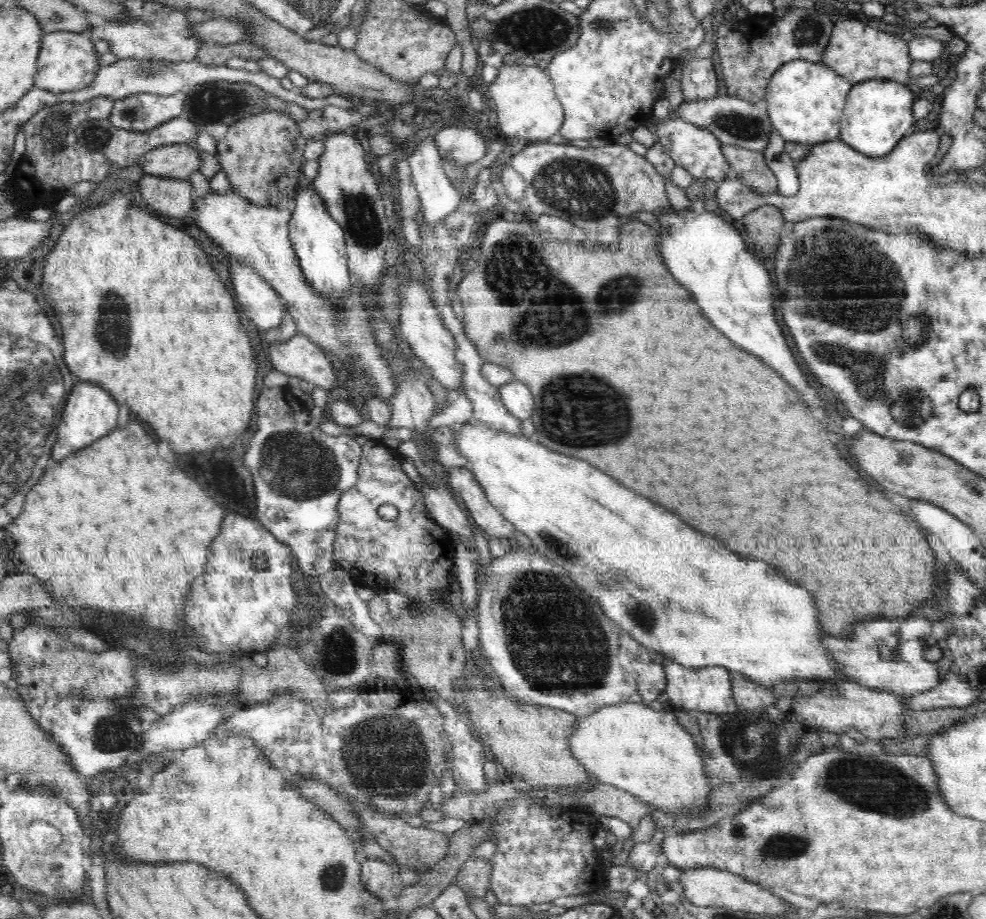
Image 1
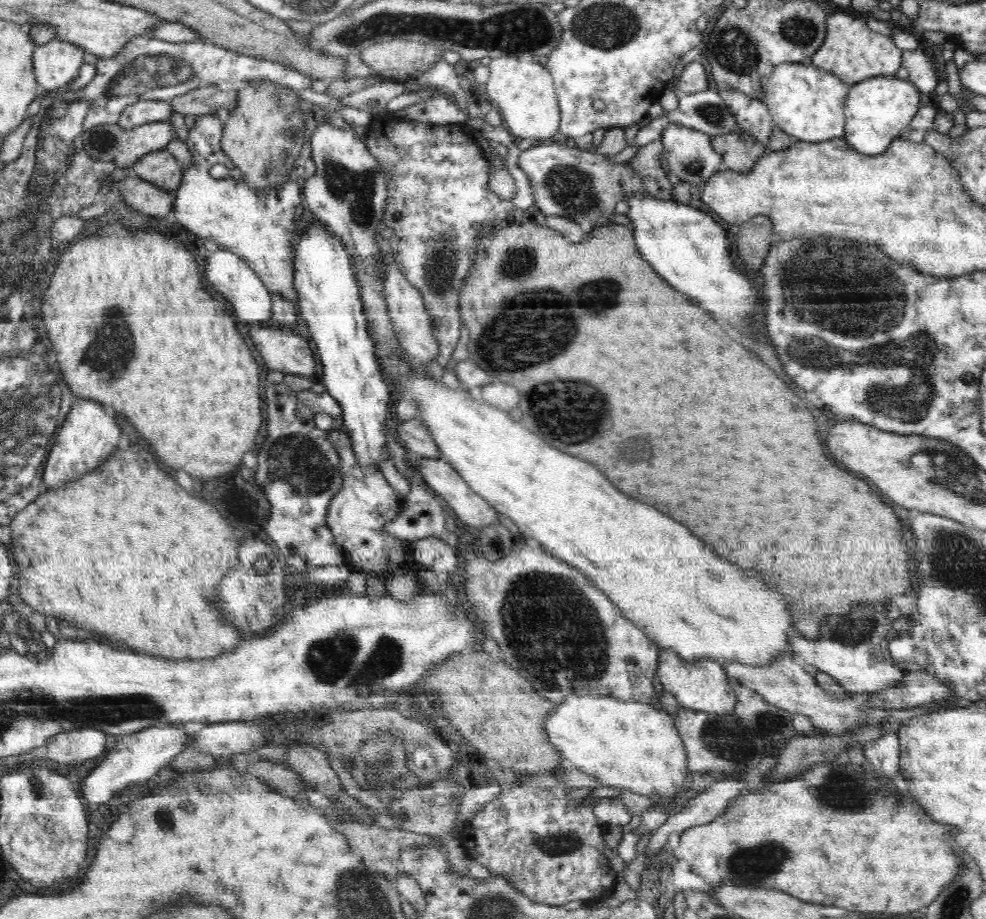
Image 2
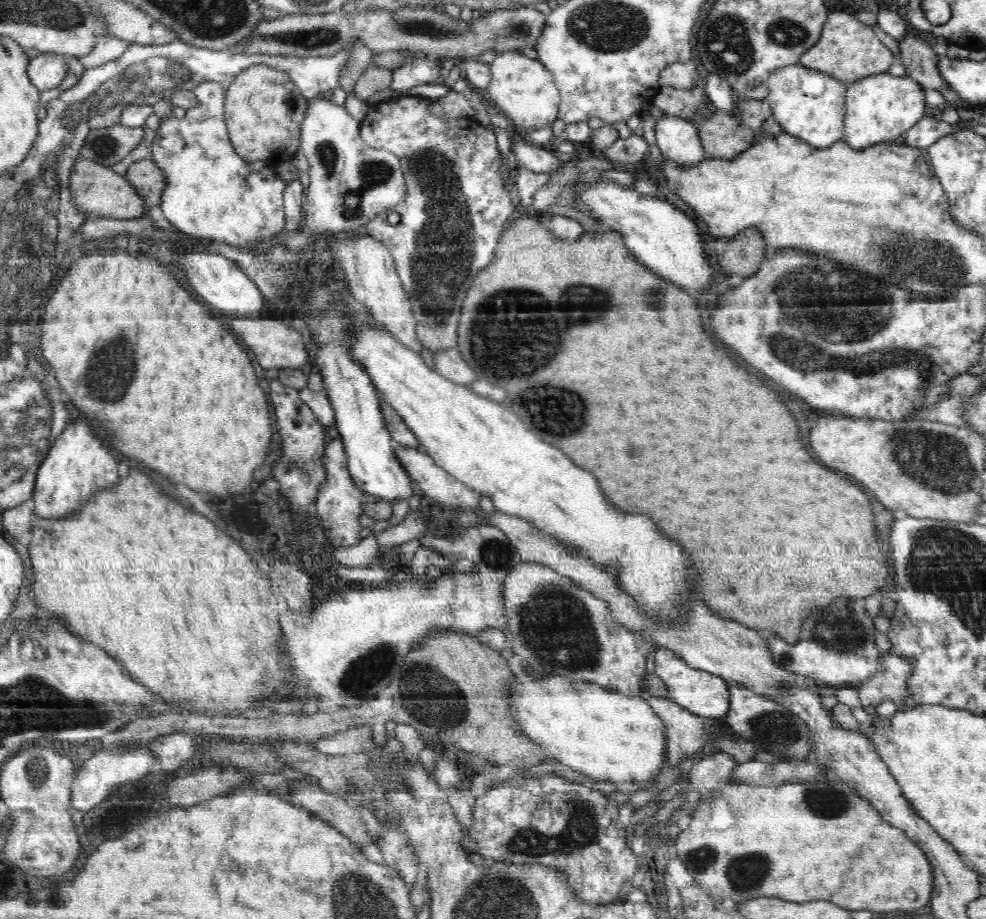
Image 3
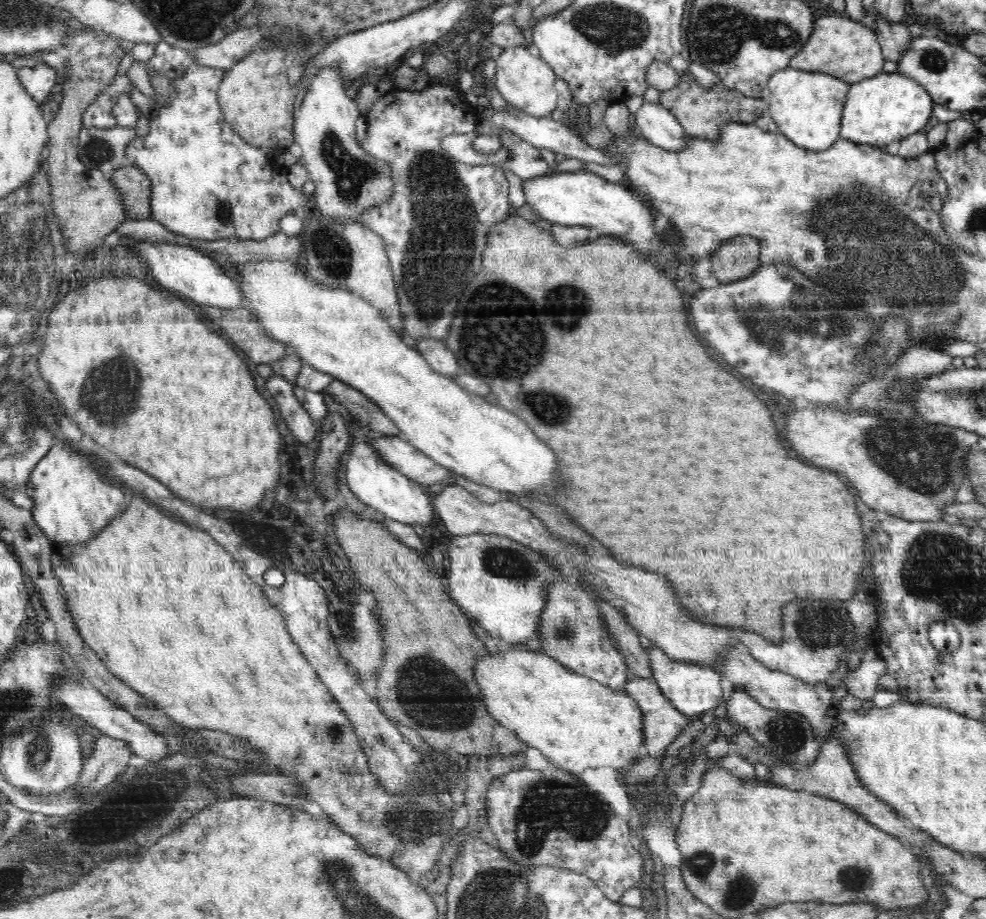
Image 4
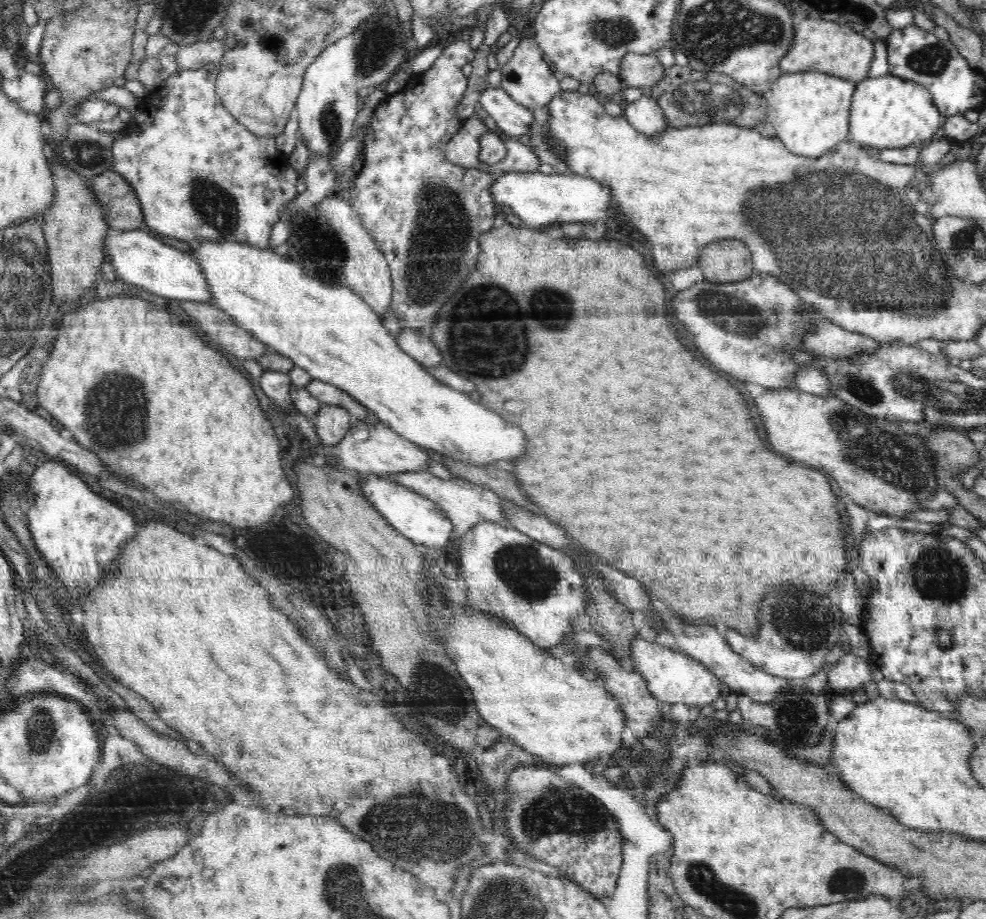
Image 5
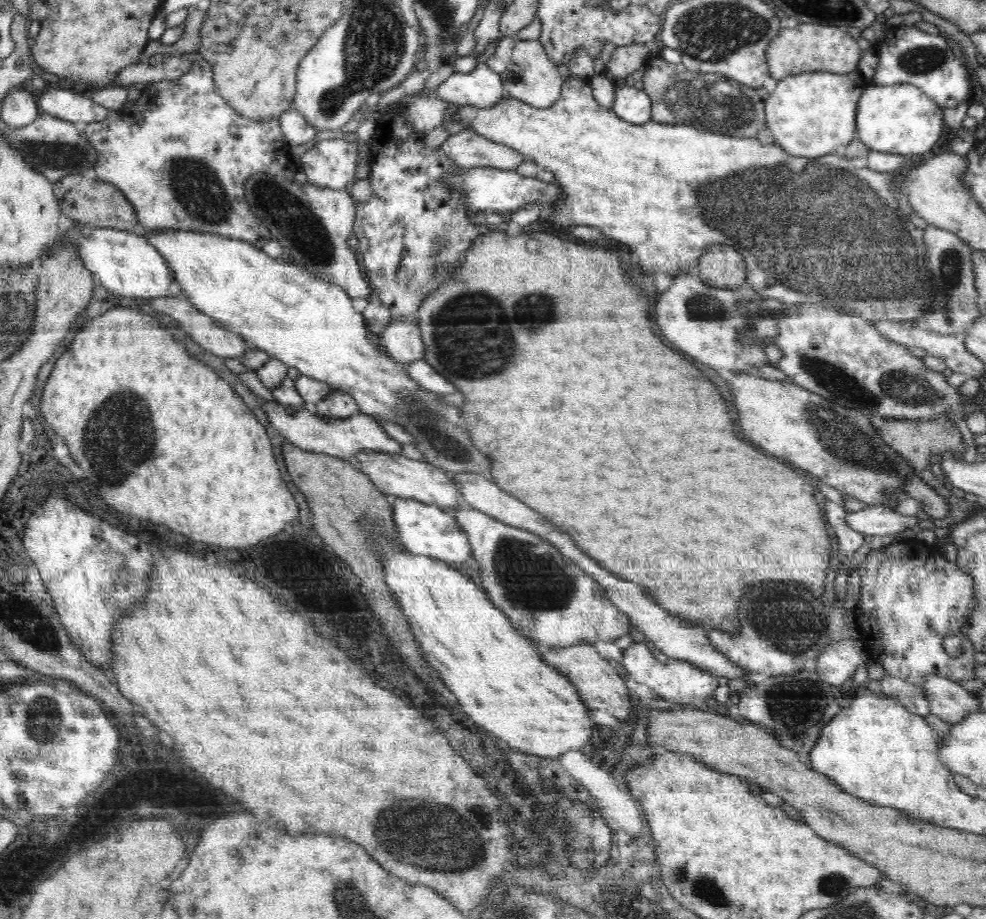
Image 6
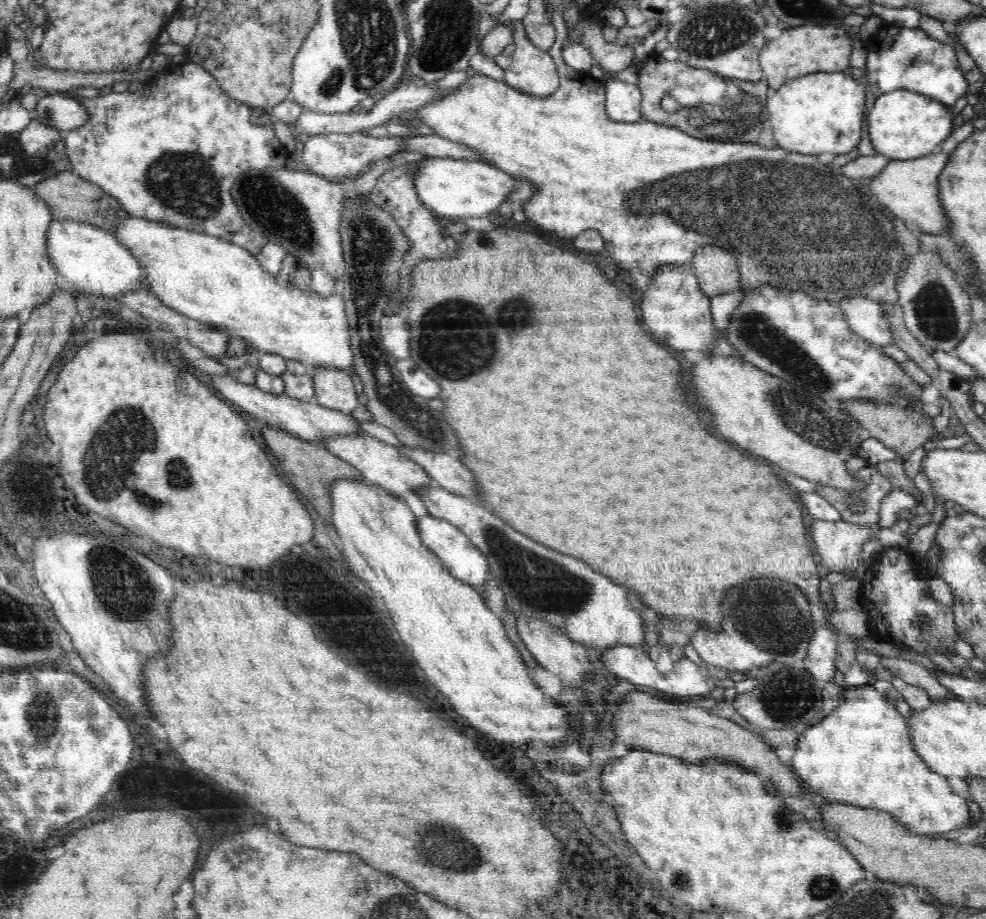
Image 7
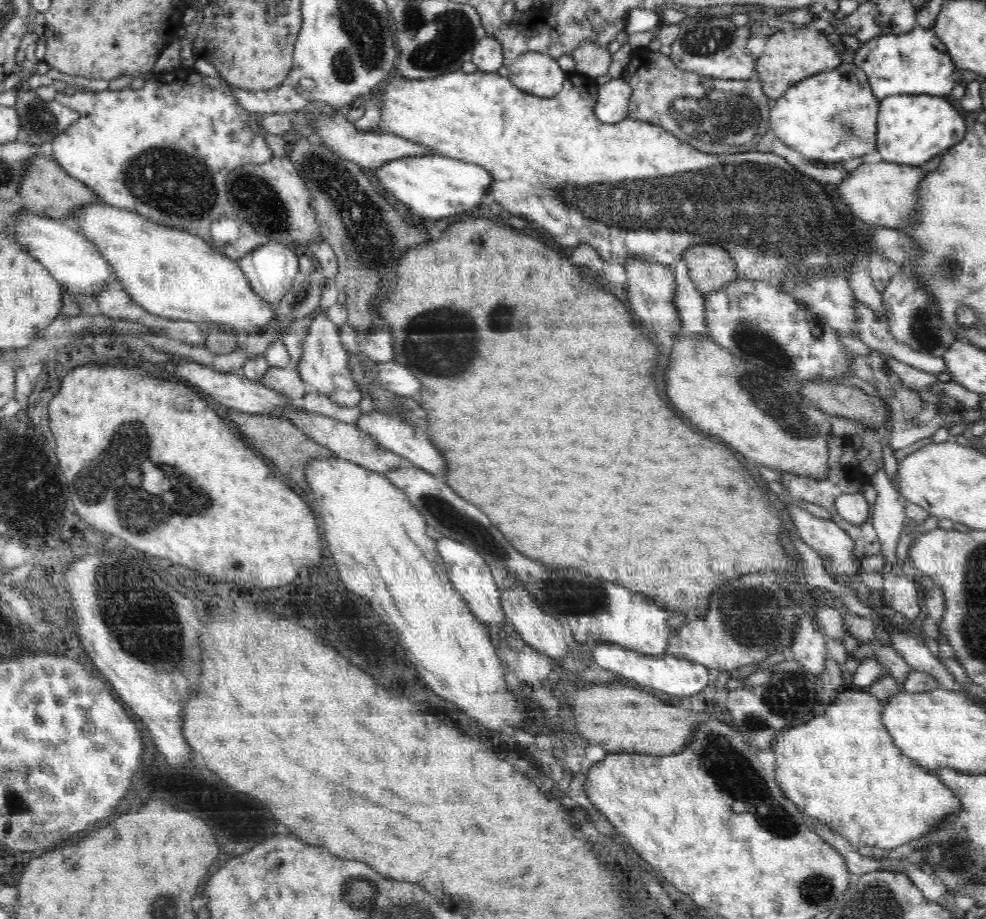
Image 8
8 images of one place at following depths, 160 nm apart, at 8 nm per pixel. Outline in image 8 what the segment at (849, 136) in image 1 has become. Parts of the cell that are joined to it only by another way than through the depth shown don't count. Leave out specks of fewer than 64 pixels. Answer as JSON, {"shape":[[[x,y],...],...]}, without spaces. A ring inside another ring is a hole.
{"shape":[[[895,95],[881,101],[876,117],[876,146],[883,161],[923,165],[966,137],[966,120],[942,96]]]}

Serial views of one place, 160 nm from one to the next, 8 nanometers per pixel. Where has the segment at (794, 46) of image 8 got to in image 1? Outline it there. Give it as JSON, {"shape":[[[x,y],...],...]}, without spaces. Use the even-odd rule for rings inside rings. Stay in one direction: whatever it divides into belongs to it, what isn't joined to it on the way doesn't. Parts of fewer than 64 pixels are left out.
{"shape":[[[846,19],[835,24],[821,64],[834,69],[853,85],[870,80],[885,79],[896,83],[908,83],[913,59],[906,40],[878,23],[866,24],[856,19]]]}

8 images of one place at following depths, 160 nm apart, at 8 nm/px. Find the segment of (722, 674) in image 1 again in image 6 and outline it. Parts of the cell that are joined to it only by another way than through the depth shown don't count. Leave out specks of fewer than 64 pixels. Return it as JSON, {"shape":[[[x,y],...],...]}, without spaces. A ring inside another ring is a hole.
{"shape":[[[634,642],[626,650],[623,650],[620,659],[622,666],[630,677],[634,678],[640,684],[646,684],[652,690],[655,690],[658,697],[678,704],[688,702],[702,702],[713,696],[714,690],[719,686],[718,677],[702,670],[700,667],[688,662],[687,660],[669,659],[666,664],[656,661],[652,655],[651,646]]]}

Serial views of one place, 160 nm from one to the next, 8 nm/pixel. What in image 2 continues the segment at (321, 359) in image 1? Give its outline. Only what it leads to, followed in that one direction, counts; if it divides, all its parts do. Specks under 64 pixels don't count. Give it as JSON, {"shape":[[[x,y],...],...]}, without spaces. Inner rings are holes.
{"shape":[[[270,323],[245,325],[256,350],[270,370],[302,374],[308,378],[316,374],[316,360],[312,350],[308,348],[308,338],[303,334],[297,334],[294,330],[284,331]]]}

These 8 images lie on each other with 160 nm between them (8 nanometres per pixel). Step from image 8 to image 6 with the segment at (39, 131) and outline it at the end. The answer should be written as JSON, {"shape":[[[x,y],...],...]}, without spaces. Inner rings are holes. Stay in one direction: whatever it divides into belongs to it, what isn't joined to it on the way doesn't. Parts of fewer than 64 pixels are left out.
{"shape":[[[80,89],[44,92],[38,99],[38,107],[42,113],[79,126],[100,123],[109,116],[109,110],[96,104],[92,98],[87,98]]]}

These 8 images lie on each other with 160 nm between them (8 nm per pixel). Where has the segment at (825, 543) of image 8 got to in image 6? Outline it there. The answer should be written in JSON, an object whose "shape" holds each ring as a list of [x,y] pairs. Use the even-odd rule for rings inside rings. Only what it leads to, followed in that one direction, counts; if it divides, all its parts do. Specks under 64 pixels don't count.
{"shape":[[[874,505],[846,515],[847,525],[856,530],[859,537],[899,535],[906,528],[916,529],[922,516],[902,516],[888,506]]]}

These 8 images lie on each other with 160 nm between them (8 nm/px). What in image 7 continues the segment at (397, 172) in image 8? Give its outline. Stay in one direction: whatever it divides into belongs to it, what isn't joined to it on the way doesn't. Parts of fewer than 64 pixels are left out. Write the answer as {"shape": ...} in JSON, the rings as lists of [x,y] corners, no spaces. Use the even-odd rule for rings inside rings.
{"shape":[[[429,157],[421,171],[417,172],[417,195],[441,218],[460,221],[468,217],[480,217],[496,210],[510,190],[518,186],[516,178],[490,162],[443,159]]]}

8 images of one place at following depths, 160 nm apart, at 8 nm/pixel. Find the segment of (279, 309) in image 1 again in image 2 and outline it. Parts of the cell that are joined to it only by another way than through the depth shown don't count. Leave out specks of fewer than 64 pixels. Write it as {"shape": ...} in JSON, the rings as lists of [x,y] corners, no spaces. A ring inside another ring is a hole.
{"shape":[[[214,250],[208,256],[204,272],[206,280],[230,301],[234,314],[240,320],[246,320],[247,323],[255,325],[264,325],[270,322],[273,315],[273,300],[271,292],[266,288],[257,272],[240,256],[233,252],[224,250]]]}

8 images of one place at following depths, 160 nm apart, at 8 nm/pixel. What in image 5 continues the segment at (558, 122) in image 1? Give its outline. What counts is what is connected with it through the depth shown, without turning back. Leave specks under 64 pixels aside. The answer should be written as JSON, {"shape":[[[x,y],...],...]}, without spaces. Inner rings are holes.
{"shape":[[[534,36],[523,37],[514,49],[513,55],[502,68],[502,89],[515,101],[526,109],[549,106],[561,92],[559,80],[550,66],[544,61],[543,50],[536,43]]]}

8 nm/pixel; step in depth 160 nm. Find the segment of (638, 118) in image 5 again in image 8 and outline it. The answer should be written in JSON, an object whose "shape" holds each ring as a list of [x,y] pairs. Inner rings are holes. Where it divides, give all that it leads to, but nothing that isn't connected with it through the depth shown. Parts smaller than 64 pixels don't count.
{"shape":[[[622,78],[611,79],[599,87],[595,113],[602,123],[617,123],[628,117],[628,104],[632,98],[632,87]]]}

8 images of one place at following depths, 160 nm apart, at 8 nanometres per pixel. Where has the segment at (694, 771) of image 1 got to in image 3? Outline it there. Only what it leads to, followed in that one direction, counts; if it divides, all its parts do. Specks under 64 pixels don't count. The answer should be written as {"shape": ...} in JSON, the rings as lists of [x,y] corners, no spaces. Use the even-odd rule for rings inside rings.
{"shape":[[[525,672],[516,675],[513,685],[510,711],[514,719],[522,725],[524,734],[541,745],[546,754],[561,764],[573,770],[588,775],[598,781],[607,780],[621,785],[624,782],[634,782],[641,786],[646,782],[653,782],[665,763],[664,753],[668,752],[668,733],[665,721],[654,712],[647,703],[646,696],[624,696],[620,693],[596,687],[594,683],[574,684],[566,678],[550,680],[550,684],[540,684]]]}

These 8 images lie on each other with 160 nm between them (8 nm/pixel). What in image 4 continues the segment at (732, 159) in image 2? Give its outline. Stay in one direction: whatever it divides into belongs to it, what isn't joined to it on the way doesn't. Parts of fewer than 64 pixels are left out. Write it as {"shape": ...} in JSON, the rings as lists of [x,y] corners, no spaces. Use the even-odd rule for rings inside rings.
{"shape":[[[680,71],[680,80],[674,88],[660,91],[660,103],[668,109],[686,130],[686,136],[718,143],[723,129],[730,123],[754,124],[762,115],[768,114],[767,99],[745,96],[736,90],[728,90],[720,81],[712,88],[705,88],[688,71]]]}

